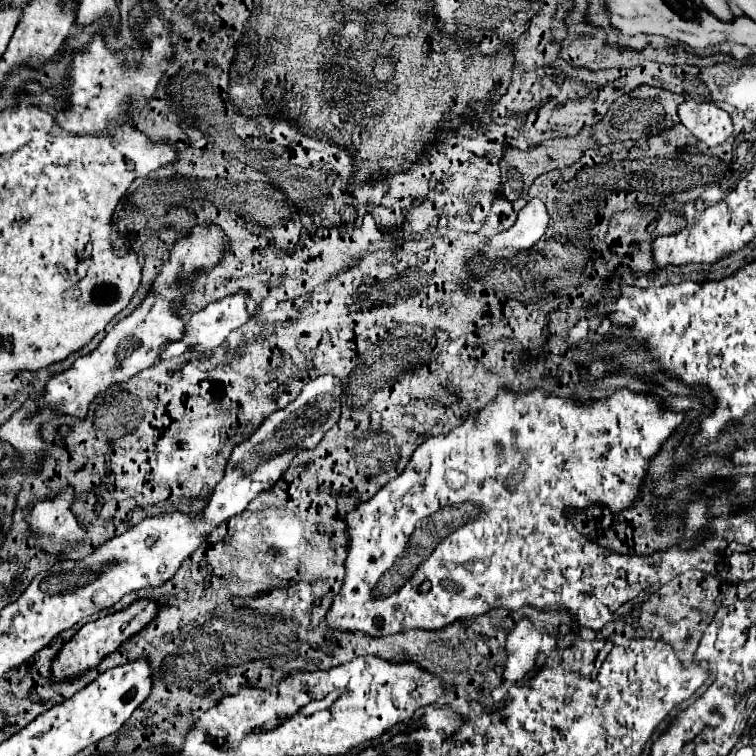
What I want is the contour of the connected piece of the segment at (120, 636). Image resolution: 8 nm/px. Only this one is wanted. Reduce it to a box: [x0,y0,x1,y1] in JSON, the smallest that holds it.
[53,597,159,681]

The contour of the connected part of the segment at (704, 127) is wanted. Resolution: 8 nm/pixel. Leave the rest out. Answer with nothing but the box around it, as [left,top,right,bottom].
[679,101,733,147]

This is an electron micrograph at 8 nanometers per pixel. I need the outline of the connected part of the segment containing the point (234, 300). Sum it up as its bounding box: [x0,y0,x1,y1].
[161,289,251,359]

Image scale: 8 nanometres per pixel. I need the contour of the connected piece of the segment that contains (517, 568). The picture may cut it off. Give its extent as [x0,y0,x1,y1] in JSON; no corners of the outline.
[327,389,719,637]

